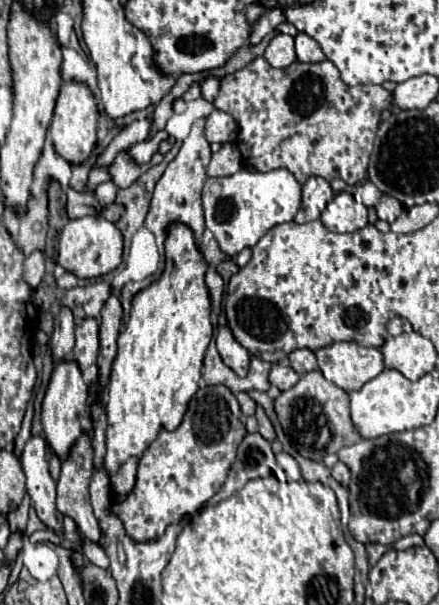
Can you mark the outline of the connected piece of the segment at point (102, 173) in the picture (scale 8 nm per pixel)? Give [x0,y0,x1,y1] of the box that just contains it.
[86,167,110,193]

